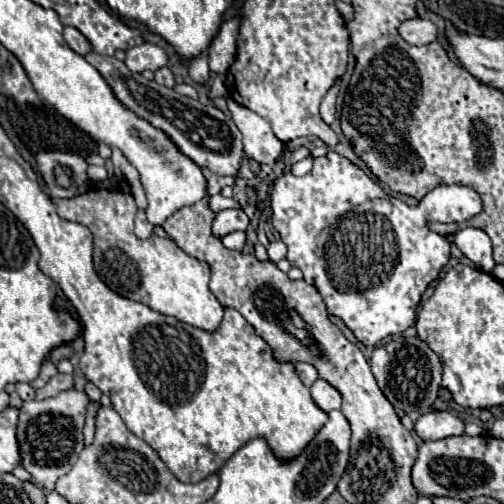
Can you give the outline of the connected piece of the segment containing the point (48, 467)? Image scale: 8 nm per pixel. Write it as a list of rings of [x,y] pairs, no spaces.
[[[65,390],[47,400],[29,400],[19,408],[17,444],[21,466],[29,472],[31,482],[51,492],[57,478],[67,474],[83,450],[83,422],[89,396],[81,390]]]

